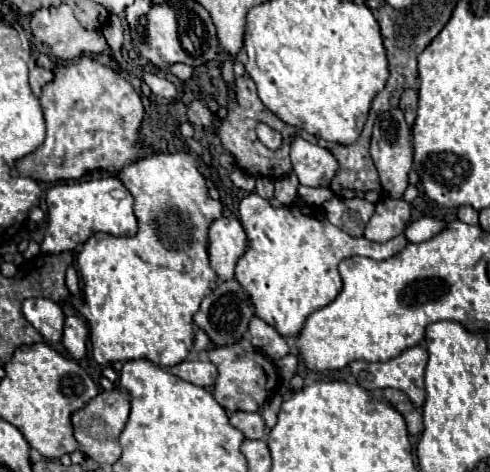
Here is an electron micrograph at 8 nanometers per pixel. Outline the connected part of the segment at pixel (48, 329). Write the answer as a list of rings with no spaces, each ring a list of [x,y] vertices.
[[[44,297],[26,299],[22,305],[22,313],[28,323],[42,333],[46,343],[60,341],[64,329],[64,313],[58,303]]]

